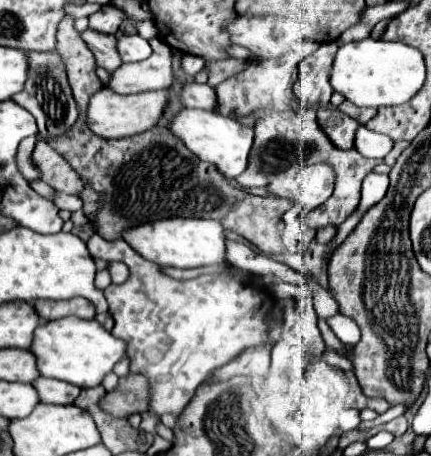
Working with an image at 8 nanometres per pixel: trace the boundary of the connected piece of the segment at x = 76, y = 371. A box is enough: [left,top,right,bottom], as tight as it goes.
[31,318,127,388]

